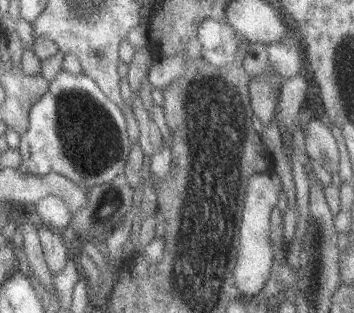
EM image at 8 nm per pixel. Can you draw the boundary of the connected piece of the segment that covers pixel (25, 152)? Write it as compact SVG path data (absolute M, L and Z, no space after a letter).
M60 70L54 79L47 82L47 90L28 110L28 125L26 131L19 134L20 140L16 149L21 155L21 168L25 167L25 173L32 176L56 173L83 190L108 183L121 175L129 152L131 142L126 134L124 120L120 108L108 101L87 75L71 75Z

